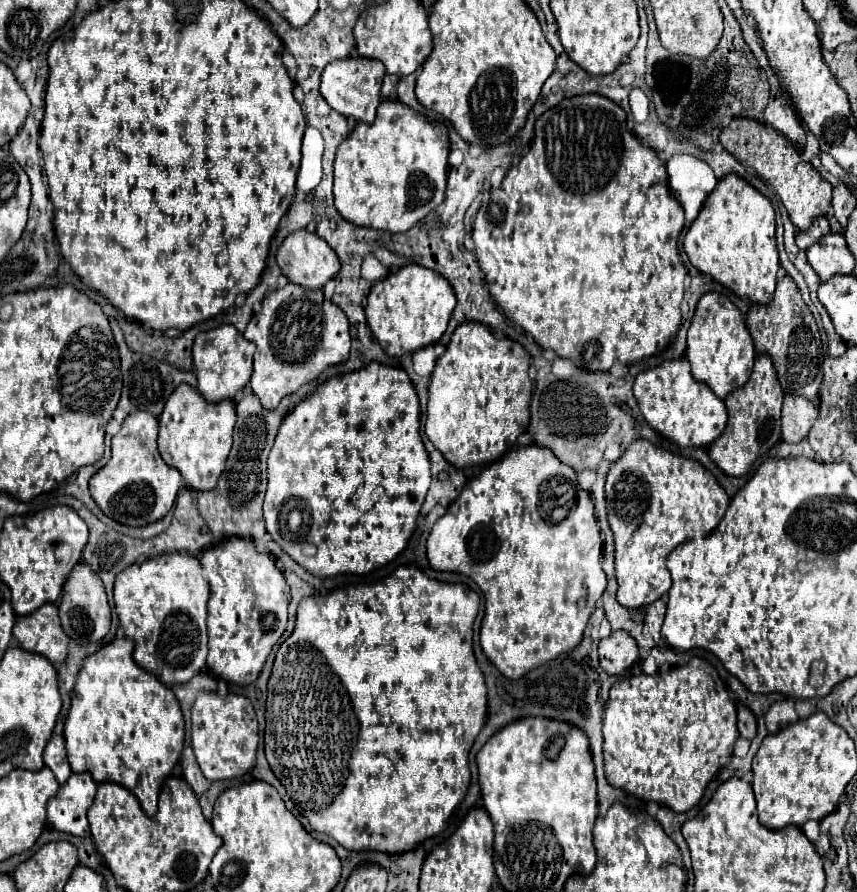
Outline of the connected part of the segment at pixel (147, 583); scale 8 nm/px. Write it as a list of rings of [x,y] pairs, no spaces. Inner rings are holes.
[[[182,552],[160,554],[144,564],[132,564],[116,576],[116,614],[124,634],[136,644],[134,660],[166,686],[188,682],[206,668],[208,596],[210,584],[202,574],[202,564]]]

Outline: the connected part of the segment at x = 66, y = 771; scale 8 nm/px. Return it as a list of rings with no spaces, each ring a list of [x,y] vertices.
[[[52,736],[48,746],[44,748],[44,764],[54,772],[56,780],[60,784],[66,782],[66,778],[72,774],[68,758],[66,758],[66,746],[64,746],[64,736]]]

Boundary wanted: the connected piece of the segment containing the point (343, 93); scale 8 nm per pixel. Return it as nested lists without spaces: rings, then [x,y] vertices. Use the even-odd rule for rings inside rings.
[[[348,56],[344,60],[334,60],[326,66],[320,80],[320,94],[324,100],[342,116],[356,118],[360,122],[372,124],[376,116],[376,108],[380,104],[380,84],[386,76],[382,62],[362,58],[362,56]]]

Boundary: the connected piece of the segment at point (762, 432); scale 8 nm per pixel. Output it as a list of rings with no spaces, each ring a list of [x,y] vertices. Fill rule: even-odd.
[[[762,354],[754,362],[754,372],[752,372],[750,380],[742,388],[730,392],[724,398],[724,404],[728,410],[728,424],[726,424],[726,430],[722,432],[722,436],[716,442],[712,442],[712,446],[708,448],[712,462],[724,474],[728,474],[728,476],[748,474],[754,460],[760,454],[766,454],[772,446],[776,446],[780,442],[782,400],[784,400],[784,394],[780,390],[772,360],[766,354]]]

